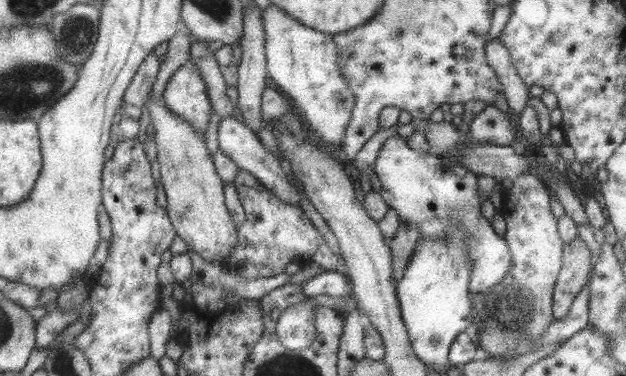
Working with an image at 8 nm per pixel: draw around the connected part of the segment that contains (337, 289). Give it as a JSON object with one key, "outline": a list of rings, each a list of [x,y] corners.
{"outline":[[[318,270],[318,274],[301,283],[301,292],[307,297],[321,294],[341,299],[346,297],[346,294],[349,296],[349,285],[350,283],[345,274],[335,270]]]}

